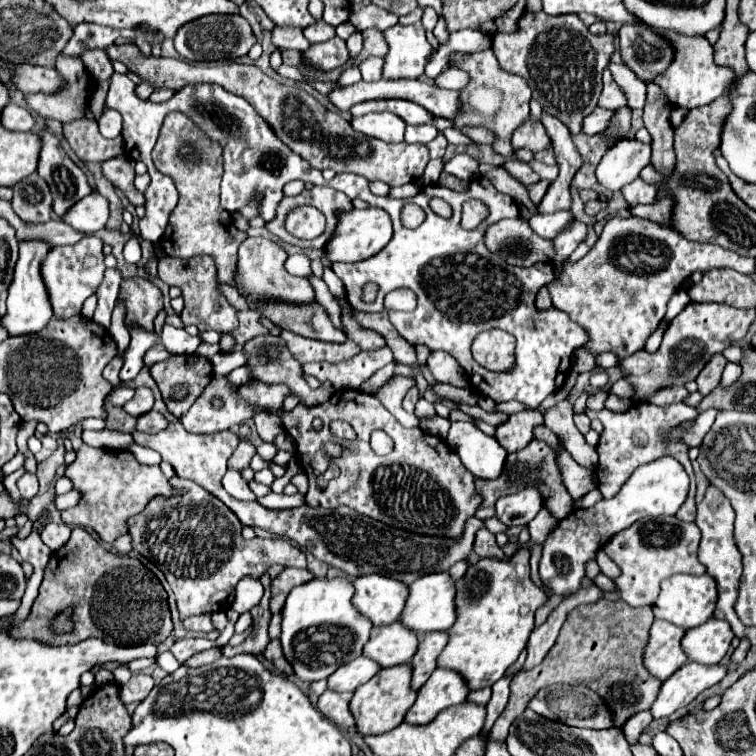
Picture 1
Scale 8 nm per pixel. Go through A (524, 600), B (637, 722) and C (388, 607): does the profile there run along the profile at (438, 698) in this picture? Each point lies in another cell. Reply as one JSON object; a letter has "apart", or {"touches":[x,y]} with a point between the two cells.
{"A":{"touches":[459,673]},"B":"apart","C":"apart"}

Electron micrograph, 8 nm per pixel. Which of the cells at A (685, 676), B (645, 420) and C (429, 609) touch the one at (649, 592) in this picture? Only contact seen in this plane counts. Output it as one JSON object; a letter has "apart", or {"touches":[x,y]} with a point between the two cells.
{"A":"apart","B":{"touches":[682,520]},"C":"apart"}

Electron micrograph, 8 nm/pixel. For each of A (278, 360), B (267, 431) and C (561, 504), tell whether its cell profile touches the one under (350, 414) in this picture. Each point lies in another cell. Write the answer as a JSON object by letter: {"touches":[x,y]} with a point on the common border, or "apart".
{"A":{"touches":[306,405]},"B":{"touches":[279,419]},"C":{"touches":[479,495]}}

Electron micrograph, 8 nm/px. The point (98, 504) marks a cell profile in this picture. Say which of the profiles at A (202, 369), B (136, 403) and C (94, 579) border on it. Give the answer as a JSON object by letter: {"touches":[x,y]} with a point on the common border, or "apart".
{"A":"apart","B":"apart","C":{"touches":[80,526]}}

